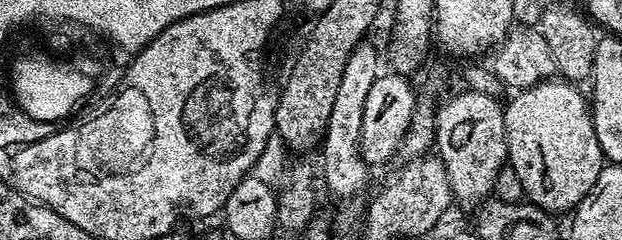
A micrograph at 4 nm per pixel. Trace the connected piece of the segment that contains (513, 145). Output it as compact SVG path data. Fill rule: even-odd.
M565 79L541 81L530 89L515 92L514 98L504 105L508 165L515 169L517 178L523 184L525 200L555 215L561 215L565 209L566 212L572 211L596 188L604 164L591 117L591 106L578 89L581 88L577 84Z

